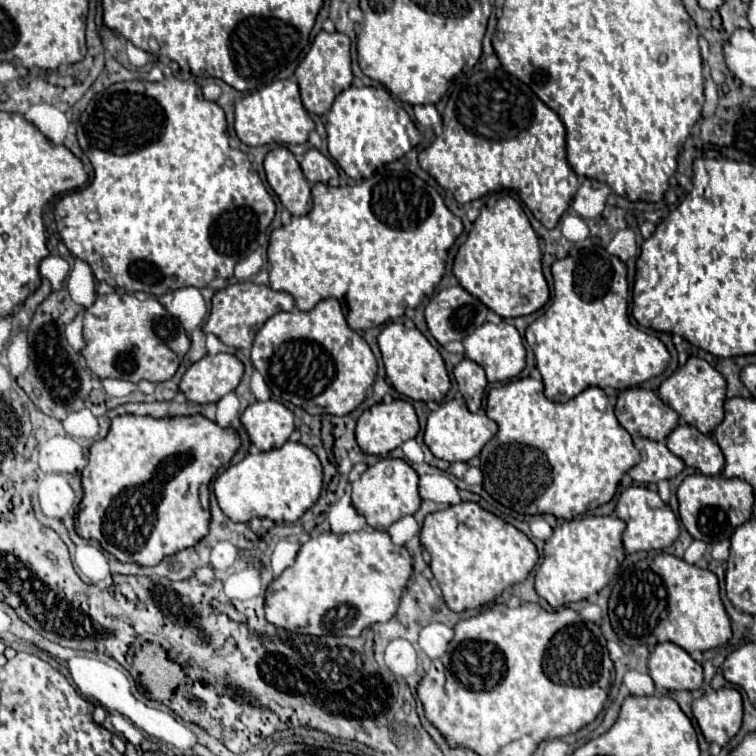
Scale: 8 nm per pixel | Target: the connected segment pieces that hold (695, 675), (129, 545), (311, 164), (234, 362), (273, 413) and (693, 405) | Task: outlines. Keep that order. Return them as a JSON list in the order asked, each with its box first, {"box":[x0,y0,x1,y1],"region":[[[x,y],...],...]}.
[{"box":[649,642,703,690],"region":[[[661,642],[649,658],[649,676],[657,688],[697,690],[703,682],[703,668],[681,646]]]},{"box":[75,416,241,566],"region":[[[117,416],[107,436],[89,450],[89,464],[83,470],[83,500],[75,518],[75,530],[83,538],[101,542],[121,562],[155,566],[165,556],[195,546],[209,532],[209,484],[221,466],[227,466],[239,450],[241,438],[233,428],[221,428],[213,420],[193,416]]]},{"box":[301,148,339,186],"region":[[[315,148],[305,152],[305,156],[301,160],[301,168],[303,168],[305,178],[311,184],[323,182],[323,184],[329,184],[329,186],[339,186],[339,172],[337,172],[337,168],[333,166],[333,162],[327,156],[323,156]]]},{"box":[179,352,243,402],"region":[[[219,352],[215,356],[207,354],[187,368],[179,382],[179,390],[189,402],[219,402],[225,394],[239,386],[243,372],[243,362],[229,352]]]},{"box":[241,400,295,450],"region":[[[267,400],[247,406],[241,416],[241,422],[257,448],[271,450],[281,448],[289,440],[291,432],[295,430],[293,418],[295,416],[287,406],[275,400]]]},{"box":[659,356,725,434],"region":[[[691,356],[685,366],[681,366],[673,376],[669,376],[659,386],[661,400],[671,406],[687,424],[695,426],[703,434],[711,434],[719,422],[723,420],[723,404],[725,404],[725,378],[703,358]]]}]

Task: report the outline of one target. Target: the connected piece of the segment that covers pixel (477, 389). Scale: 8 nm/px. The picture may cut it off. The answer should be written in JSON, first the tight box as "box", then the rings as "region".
{"box":[453,358,487,412],"region":[[[465,358],[463,362],[459,362],[453,370],[455,374],[455,380],[457,380],[457,386],[463,394],[463,398],[467,400],[467,406],[471,412],[479,412],[481,408],[481,400],[483,400],[483,392],[485,392],[485,386],[487,386],[487,378],[485,378],[485,370]]]}

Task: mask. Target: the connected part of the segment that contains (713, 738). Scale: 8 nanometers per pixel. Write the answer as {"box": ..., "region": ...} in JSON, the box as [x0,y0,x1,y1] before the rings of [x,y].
{"box":[693,688,743,746],"region":[[[719,688],[693,700],[693,714],[705,740],[725,746],[739,732],[743,698],[735,688]]]}

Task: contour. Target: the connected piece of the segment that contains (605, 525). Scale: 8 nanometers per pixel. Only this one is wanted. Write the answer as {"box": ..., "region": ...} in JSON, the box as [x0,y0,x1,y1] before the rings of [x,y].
{"box":[535,513,626,608],"region":[[[614,513],[608,516],[593,514],[580,515],[571,522],[563,522],[553,530],[553,536],[545,542],[543,548],[543,562],[535,574],[535,590],[541,598],[545,598],[553,608],[565,606],[569,602],[579,602],[603,590],[617,575],[626,554],[622,543],[622,534],[625,522]]]}

